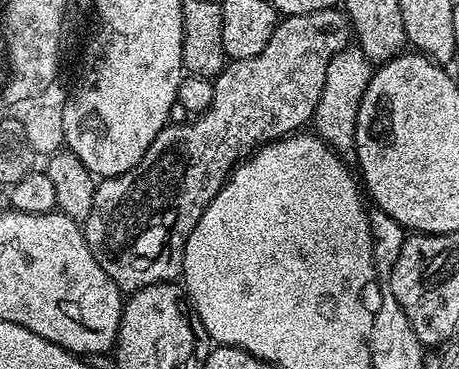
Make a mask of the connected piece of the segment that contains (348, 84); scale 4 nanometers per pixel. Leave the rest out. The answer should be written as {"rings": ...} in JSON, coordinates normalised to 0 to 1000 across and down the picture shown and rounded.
{"rings":[[[758,119],[719,157],[715,195],[706,206],[706,249],[697,249],[697,282],[688,282],[680,341],[693,371],[734,407],[739,420],[754,423],[769,409],[776,304],[784,304],[784,271],[802,238],[808,198],[810,171],[778,122]]]}

